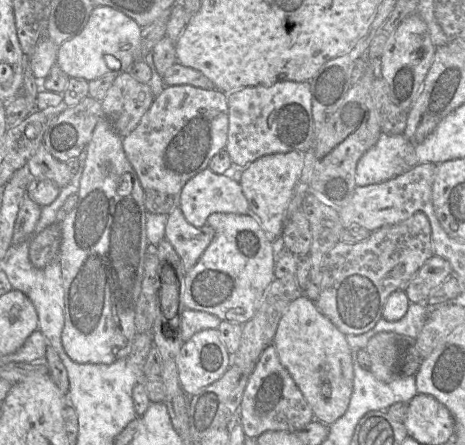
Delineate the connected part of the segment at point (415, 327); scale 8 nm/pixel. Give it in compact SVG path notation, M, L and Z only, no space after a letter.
M410 302L405 315L401 319L397 321L388 321L384 318L381 318L372 329L367 331L365 335L360 336L359 338L351 338L350 341L352 342L352 351L355 352L357 357L357 351L359 351L360 349L365 349L370 338L372 338L379 332L392 332L403 340L415 340L415 338L420 333L428 314L429 309L425 303Z

